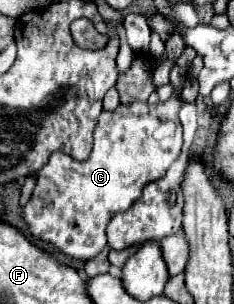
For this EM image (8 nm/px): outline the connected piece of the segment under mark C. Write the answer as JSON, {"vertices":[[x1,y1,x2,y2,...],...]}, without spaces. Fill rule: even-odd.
{"vertices":[[171,97,165,103,149,104,147,102,133,101,129,105,119,105,115,111,103,111,99,115,99,123,95,129,95,143,93,151,87,161,71,163,71,157,55,151,45,167,37,173,37,183,29,203,23,207,23,221,29,227,29,233,35,239,51,243,63,255,87,261,101,253,107,245,105,229,113,215,127,211,147,183,163,177,173,161,181,155,183,149,183,129,179,123,179,109,183,101,181,97]]}

